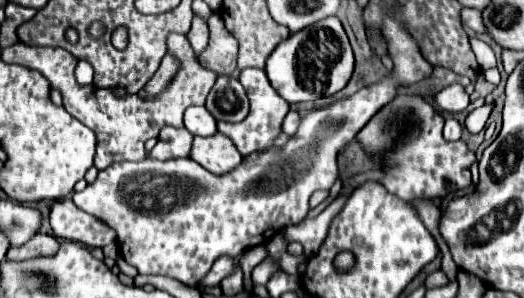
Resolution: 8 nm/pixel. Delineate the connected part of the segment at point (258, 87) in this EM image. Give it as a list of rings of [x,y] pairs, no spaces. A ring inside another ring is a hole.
[[[246,68],[246,70],[240,72],[238,80],[246,88],[246,94],[248,94],[248,100],[250,100],[250,114],[238,124],[218,122],[218,130],[222,134],[226,134],[236,144],[236,148],[242,156],[248,156],[252,152],[262,152],[262,150],[268,150],[268,148],[274,146],[274,140],[282,132],[282,120],[288,114],[288,102],[284,98],[280,98],[278,92],[270,86],[264,70]]]

